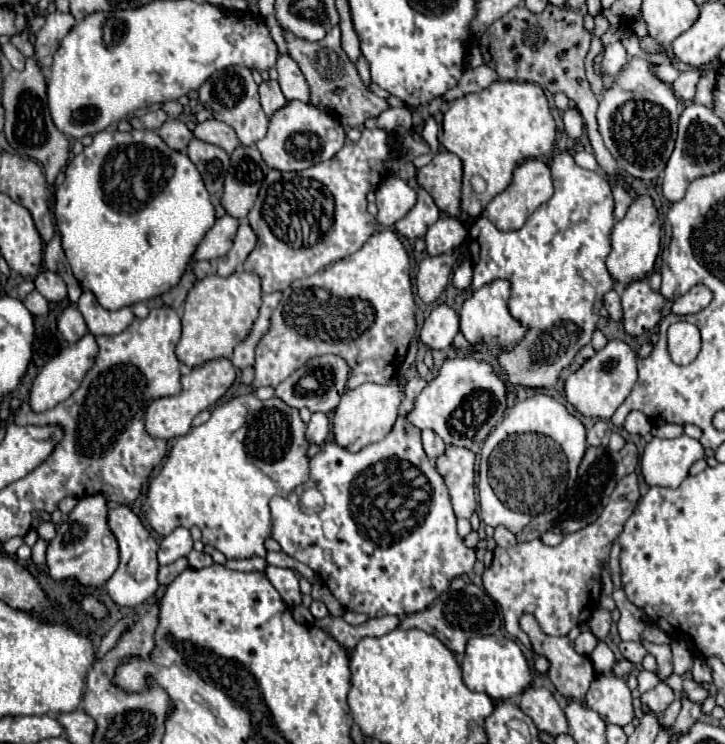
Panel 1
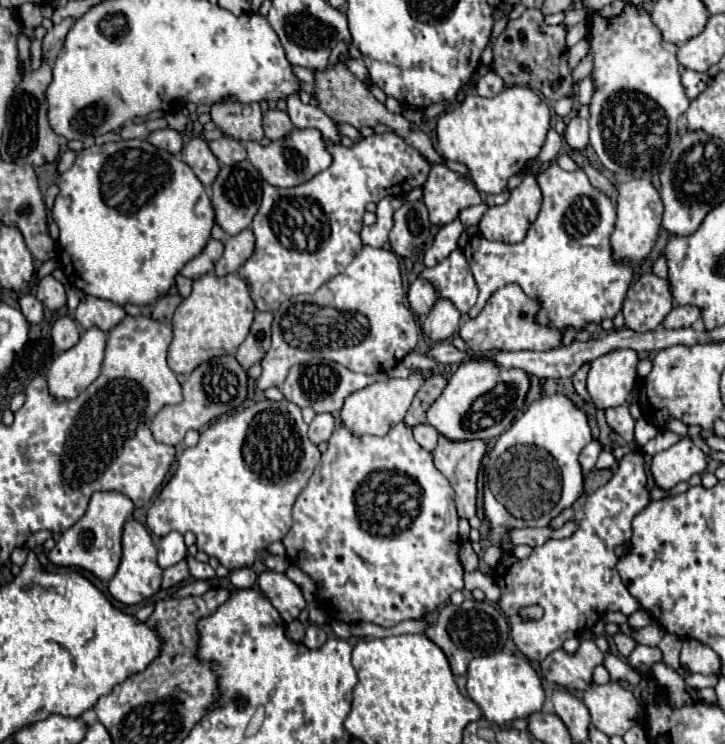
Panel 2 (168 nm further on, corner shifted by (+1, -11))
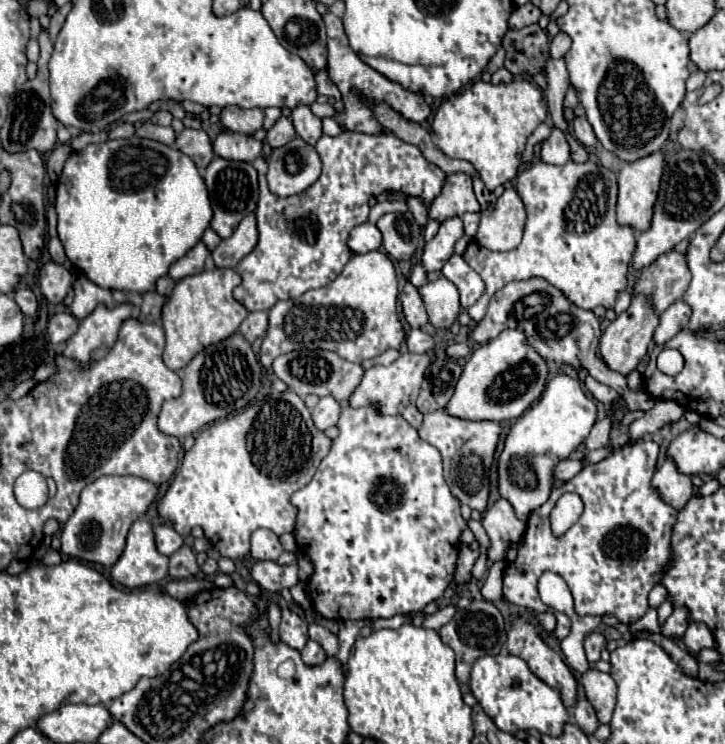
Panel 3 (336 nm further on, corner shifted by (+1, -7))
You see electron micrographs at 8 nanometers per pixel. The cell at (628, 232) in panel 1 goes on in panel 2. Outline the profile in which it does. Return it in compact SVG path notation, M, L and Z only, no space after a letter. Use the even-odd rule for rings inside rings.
M631 179L617 185L617 223L615 231L611 235L611 247L613 255L619 261L633 261L639 263L647 257L651 247L657 241L659 227L661 227L661 215L663 215L663 203L659 197L659 191L649 179Z

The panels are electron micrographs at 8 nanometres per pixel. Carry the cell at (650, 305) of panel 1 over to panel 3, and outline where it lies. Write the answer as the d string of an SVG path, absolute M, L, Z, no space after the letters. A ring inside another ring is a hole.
M669 251L641 269L641 275L633 287L633 293L643 293L651 299L657 315L661 315L671 303L679 301L689 287L689 267L685 255Z

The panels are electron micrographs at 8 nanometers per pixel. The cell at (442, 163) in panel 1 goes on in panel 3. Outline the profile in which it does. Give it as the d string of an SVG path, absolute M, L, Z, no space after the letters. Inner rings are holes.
M467 173L447 175L441 193L429 205L429 217L435 221L445 221L451 217L463 217L467 211L479 211L471 177Z

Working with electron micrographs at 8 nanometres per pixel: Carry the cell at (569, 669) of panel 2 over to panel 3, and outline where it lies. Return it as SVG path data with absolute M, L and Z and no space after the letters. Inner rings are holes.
M591 633L591 635L587 635L585 645L589 645L589 661L597 661L599 653L607 645L607 641L605 641L605 637L601 633Z

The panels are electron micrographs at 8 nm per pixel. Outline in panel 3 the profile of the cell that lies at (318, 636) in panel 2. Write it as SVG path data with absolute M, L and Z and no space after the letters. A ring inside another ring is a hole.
M307 639L307 645L303 647L301 657L303 657L305 663L309 663L309 665L317 665L317 663L323 663L323 659L325 659L327 655L325 655L323 647L321 647L317 641Z

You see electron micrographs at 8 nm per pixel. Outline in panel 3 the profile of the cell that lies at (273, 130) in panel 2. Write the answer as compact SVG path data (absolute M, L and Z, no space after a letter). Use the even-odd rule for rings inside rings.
M279 117L277 123L267 131L267 143L273 149L275 147L283 147L293 137L295 137L295 127L293 127L293 123L291 123L289 117Z

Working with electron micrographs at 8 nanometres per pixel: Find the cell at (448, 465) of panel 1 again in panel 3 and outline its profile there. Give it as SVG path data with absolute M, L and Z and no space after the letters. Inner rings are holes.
M433 411L427 413L421 425L421 439L431 443L439 449L443 457L445 467L445 481L451 489L451 493L465 505L477 511L485 511L487 497L489 497L489 483L487 483L487 467L493 461L493 451L497 447L501 433L499 423L469 423L463 419L453 419L451 415L445 415L445 411Z

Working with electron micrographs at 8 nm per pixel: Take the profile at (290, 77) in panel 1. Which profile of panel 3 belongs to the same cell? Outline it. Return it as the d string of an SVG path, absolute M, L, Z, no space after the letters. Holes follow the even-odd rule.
M297 105L291 111L291 121L293 121L293 127L295 127L297 135L301 139L305 139L307 143L311 143L311 145L315 145L317 139L323 135L321 119L311 113L309 105Z

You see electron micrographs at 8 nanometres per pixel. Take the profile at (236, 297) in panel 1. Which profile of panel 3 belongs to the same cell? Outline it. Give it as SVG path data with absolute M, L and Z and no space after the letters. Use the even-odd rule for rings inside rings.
M235 269L201 271L175 285L163 307L163 329L167 335L163 361L169 369L177 371L187 367L187 363L205 347L231 337L239 329L249 311L233 297L233 289L237 285L241 285L241 277Z

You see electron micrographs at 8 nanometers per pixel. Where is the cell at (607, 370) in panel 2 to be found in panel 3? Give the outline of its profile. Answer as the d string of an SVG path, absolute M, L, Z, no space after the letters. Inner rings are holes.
M633 295L631 299L631 305L627 311L623 311L607 329L605 333L601 335L601 343L599 343L599 351L601 351L601 357L605 361L605 365L611 369L611 371L617 371L621 375L629 375L631 371L637 369L639 361L645 357L647 353L647 347L653 339L653 331L659 323L659 317L657 313L651 309L651 303L645 295Z

